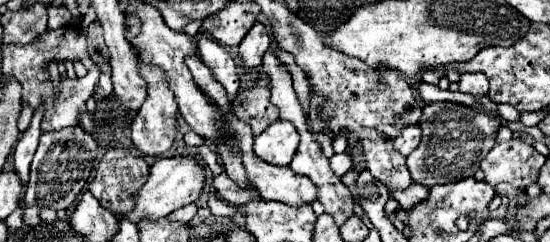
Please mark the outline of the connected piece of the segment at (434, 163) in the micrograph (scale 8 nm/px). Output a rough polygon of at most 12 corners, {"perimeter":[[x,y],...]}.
{"perimeter":[[463,104],[423,108],[407,156],[431,188],[475,176],[501,116]]}

